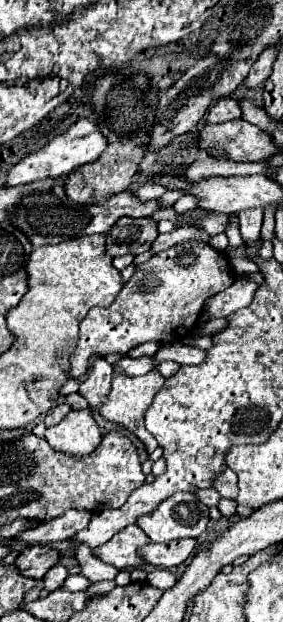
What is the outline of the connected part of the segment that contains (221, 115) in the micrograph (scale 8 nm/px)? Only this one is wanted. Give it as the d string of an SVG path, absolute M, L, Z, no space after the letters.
M222 98L208 110L206 120L210 124L222 124L222 122L228 122L228 120L236 120L240 116L242 116L240 102L234 100L234 98Z

